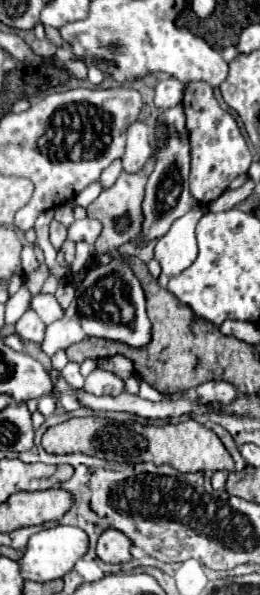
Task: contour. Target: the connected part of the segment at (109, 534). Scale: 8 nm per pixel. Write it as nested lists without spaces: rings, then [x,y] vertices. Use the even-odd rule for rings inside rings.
[[[106,529],[96,545],[98,557],[106,563],[128,563],[132,559],[132,541],[116,529]]]

